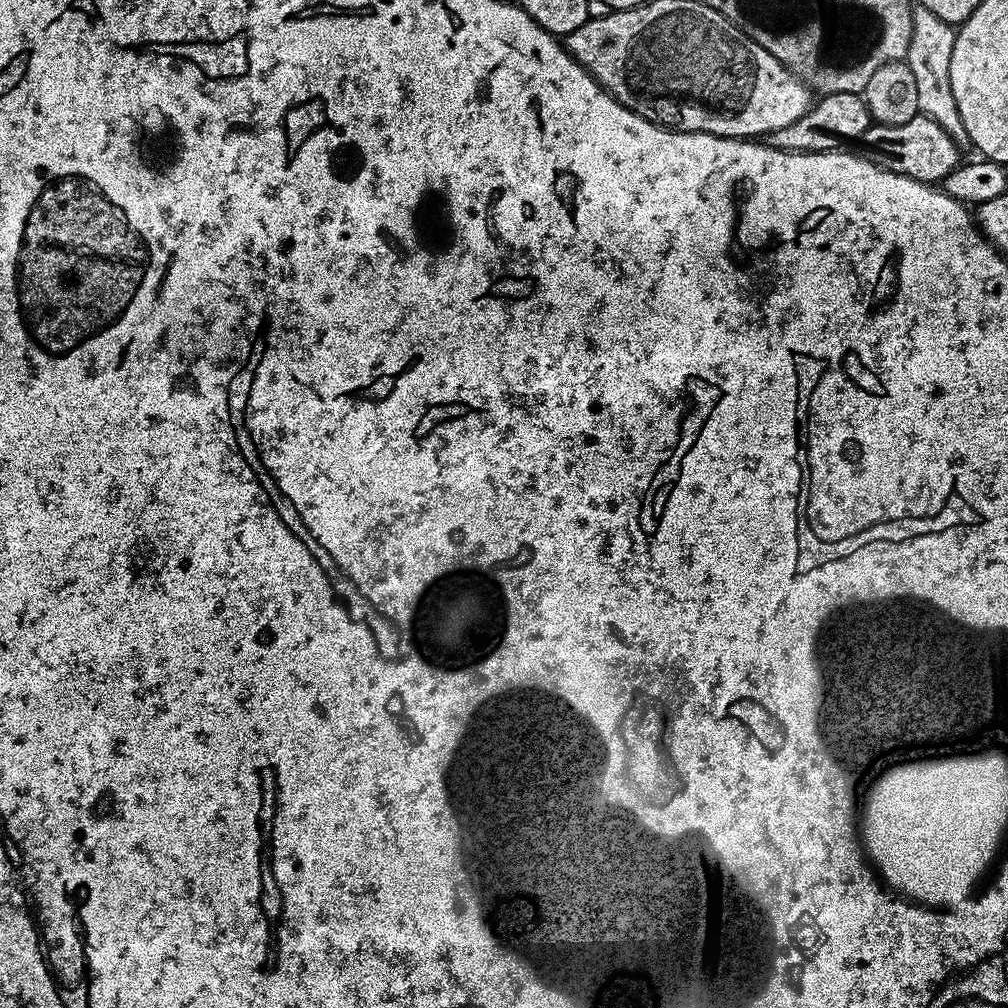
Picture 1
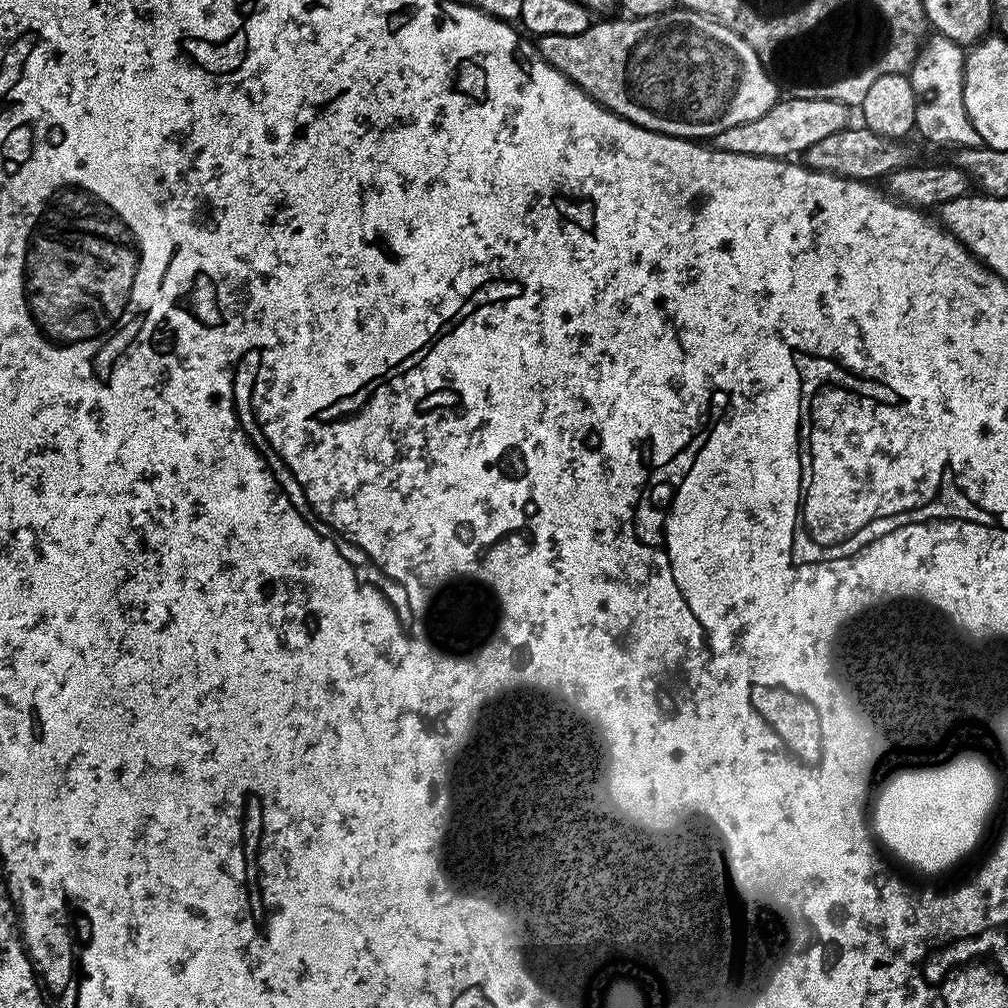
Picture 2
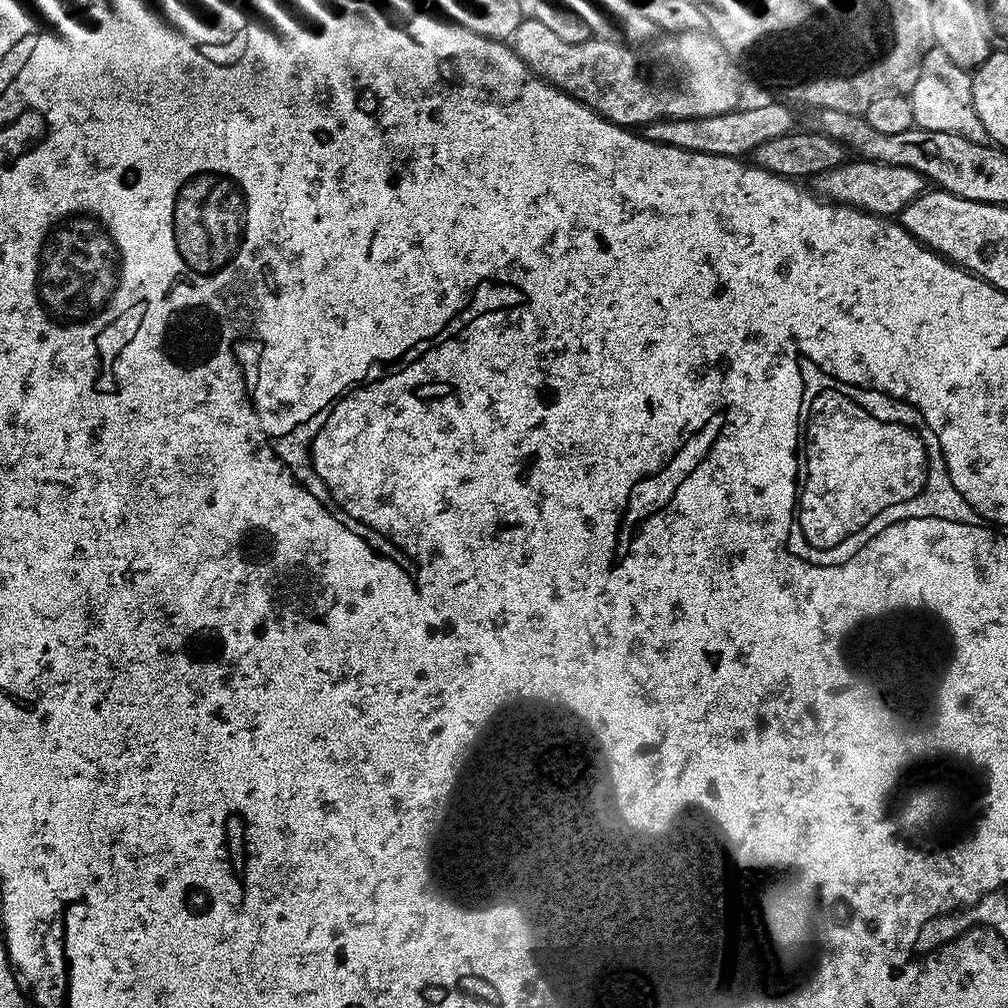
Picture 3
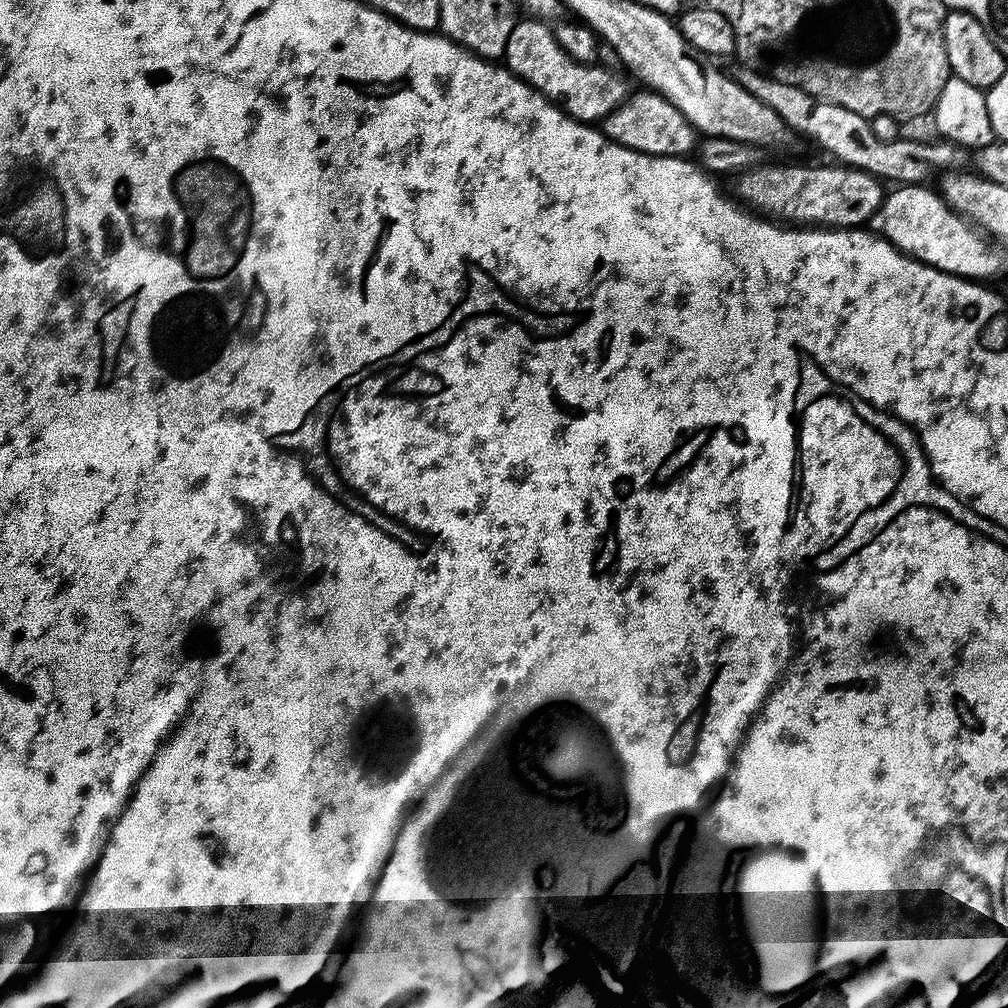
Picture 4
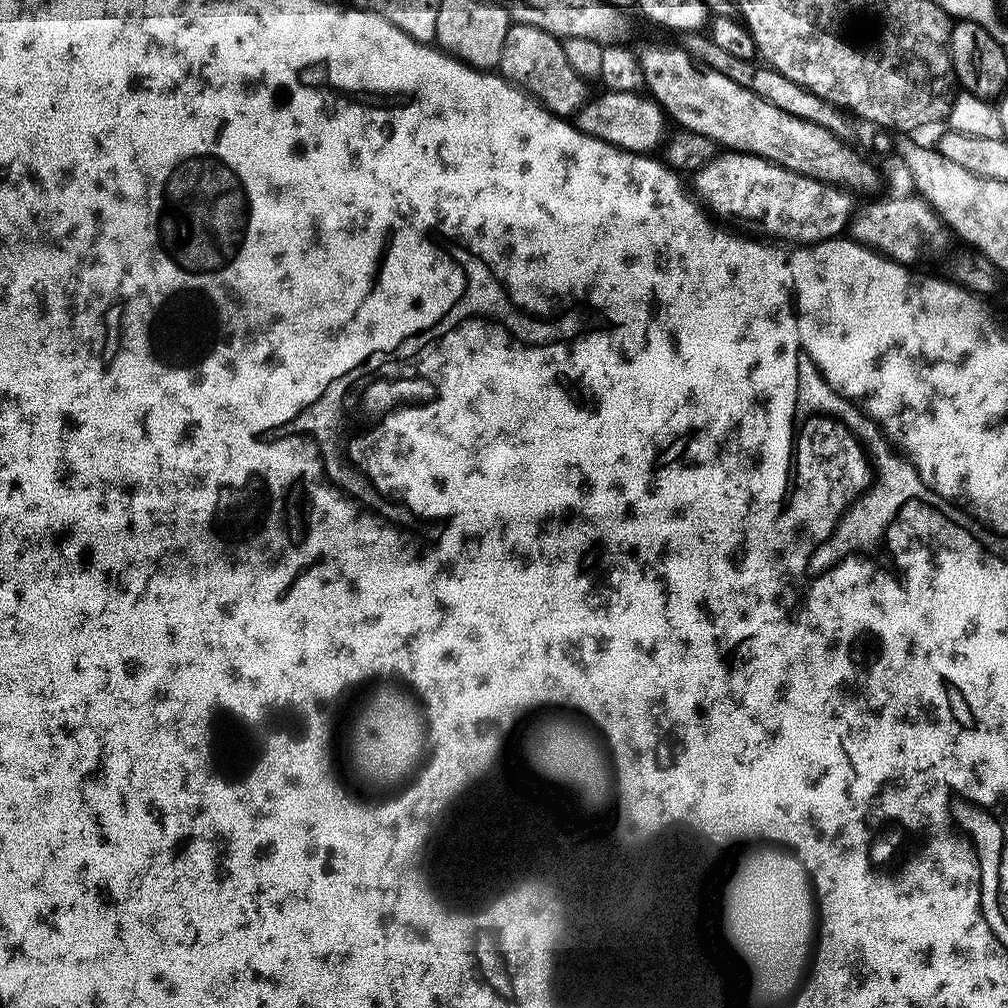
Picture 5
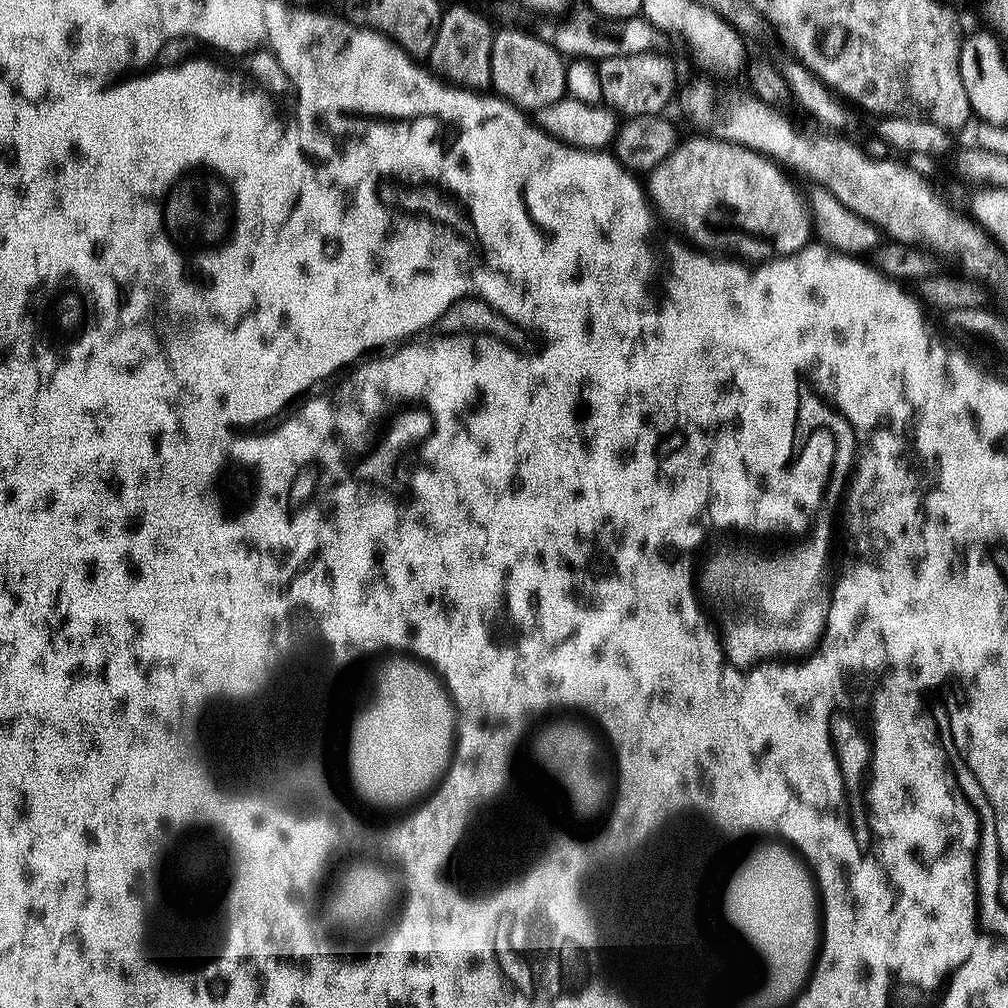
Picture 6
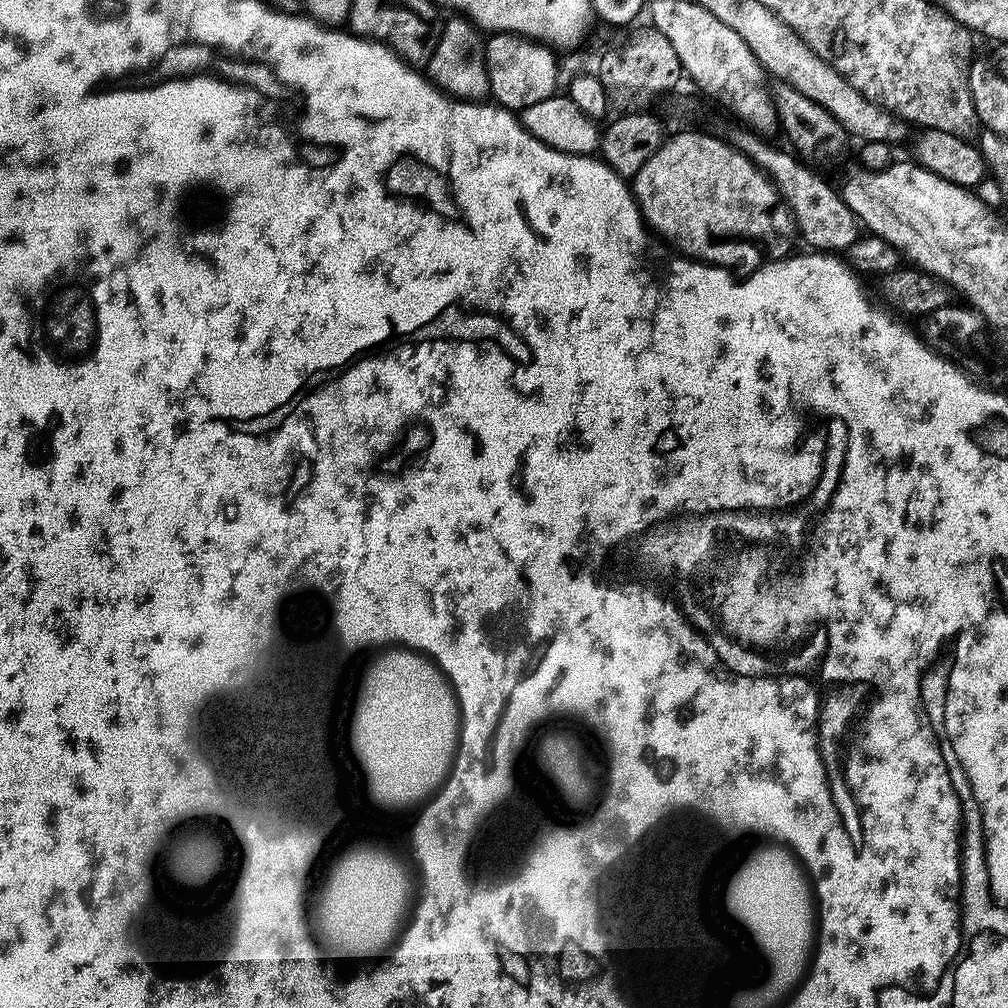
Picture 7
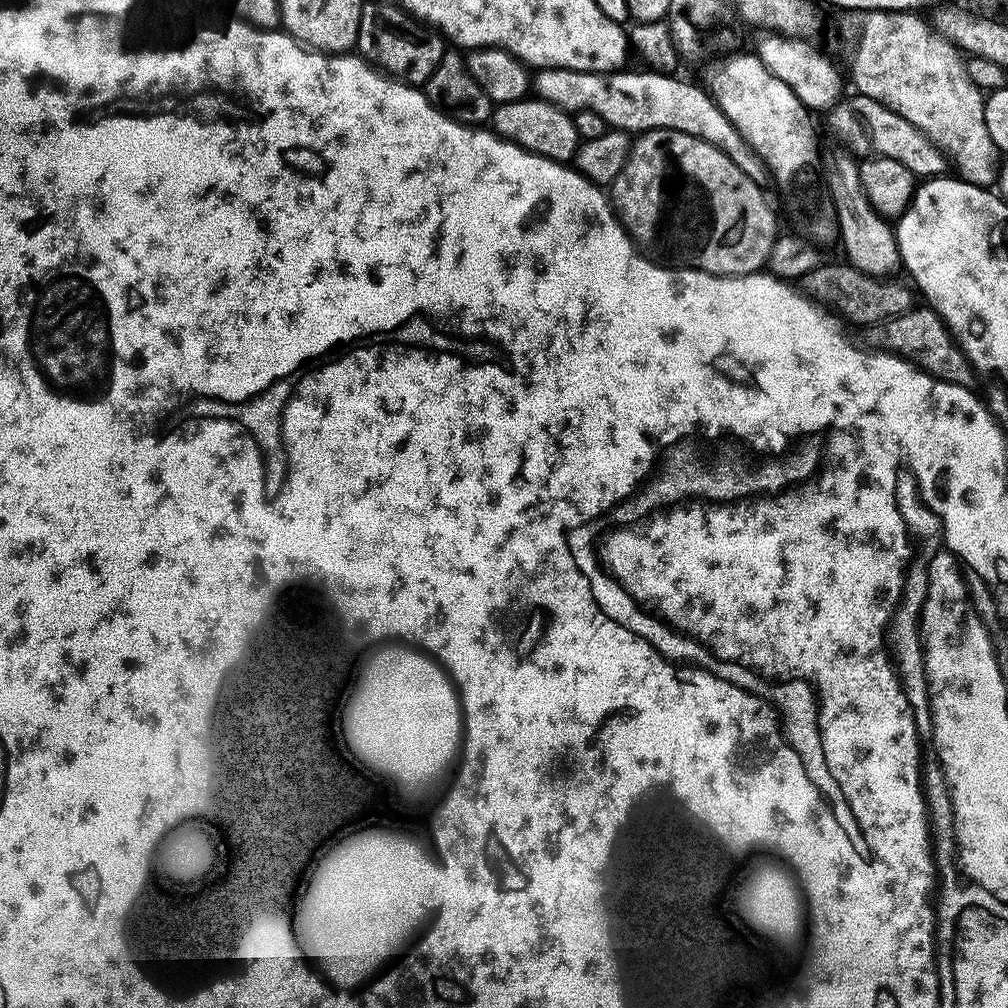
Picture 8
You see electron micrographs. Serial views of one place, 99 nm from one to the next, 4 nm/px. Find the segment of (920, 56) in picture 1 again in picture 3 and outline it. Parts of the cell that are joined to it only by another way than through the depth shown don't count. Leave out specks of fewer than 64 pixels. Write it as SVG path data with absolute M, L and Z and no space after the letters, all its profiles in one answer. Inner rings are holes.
M936 54L925 63L918 82L912 87L910 99L915 127L925 128L927 132L962 134L962 138L970 138L970 142L989 143L986 126L982 126L982 118L978 118L972 104L972 76L947 56Z

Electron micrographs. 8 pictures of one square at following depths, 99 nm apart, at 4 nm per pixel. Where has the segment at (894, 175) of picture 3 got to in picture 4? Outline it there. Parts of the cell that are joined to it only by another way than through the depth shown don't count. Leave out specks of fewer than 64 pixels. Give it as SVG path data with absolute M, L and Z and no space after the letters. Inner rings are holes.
M839 162L832 164L820 164L817 168L803 168L800 164L793 168L752 168L739 177L739 199L765 217L796 226L858 228L867 225L885 200L885 185L861 168L850 168Z

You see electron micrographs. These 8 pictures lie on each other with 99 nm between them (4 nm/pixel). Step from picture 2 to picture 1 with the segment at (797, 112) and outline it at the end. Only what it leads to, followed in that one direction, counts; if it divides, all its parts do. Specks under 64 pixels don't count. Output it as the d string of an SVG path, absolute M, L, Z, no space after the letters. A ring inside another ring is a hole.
M829 92L821 95L813 103L802 118L790 122L790 126L782 126L782 130L774 130L766 136L766 142L771 148L786 150L787 152L830 152L839 149L847 140L859 141L866 134L866 130L872 127L874 121L872 112L866 106L863 95L859 92Z

